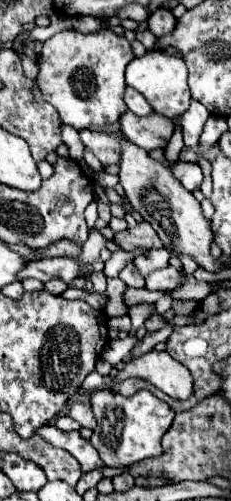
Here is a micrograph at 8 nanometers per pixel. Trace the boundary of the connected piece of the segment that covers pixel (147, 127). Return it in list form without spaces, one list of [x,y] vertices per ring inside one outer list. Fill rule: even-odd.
[[[126,111],[120,117],[120,131],[128,141],[136,143],[146,151],[152,151],[168,143],[174,131],[174,121],[158,113],[150,113],[148,117],[138,117],[132,111]]]

